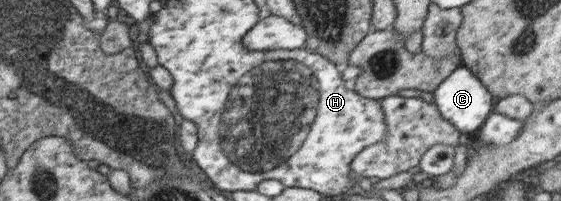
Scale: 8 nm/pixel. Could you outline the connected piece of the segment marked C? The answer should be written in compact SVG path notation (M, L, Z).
M464 67L454 70L448 78L445 78L436 90L433 90L435 105L440 114L453 124L461 133L474 132L478 130L488 115L494 112L497 99L485 87L481 79L470 73Z

